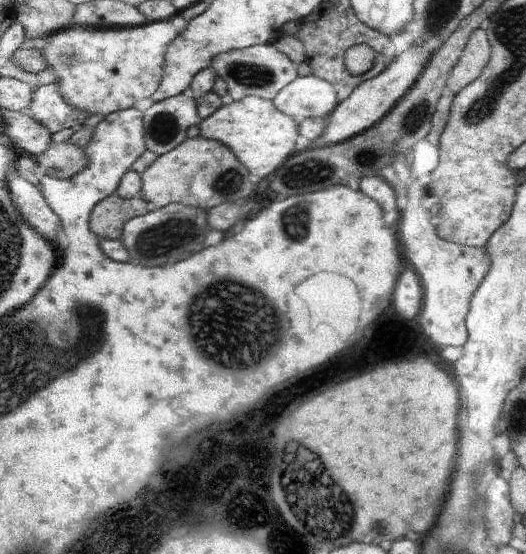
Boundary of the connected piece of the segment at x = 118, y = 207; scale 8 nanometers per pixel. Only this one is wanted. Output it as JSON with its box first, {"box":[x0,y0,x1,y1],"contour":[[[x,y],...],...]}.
{"box":[92,194,154,240],"contour":[[[111,194],[99,205],[93,207],[92,232],[104,239],[121,240],[125,223],[131,221],[132,218],[145,215],[153,209],[154,205],[141,196],[123,199],[118,194]]]}

